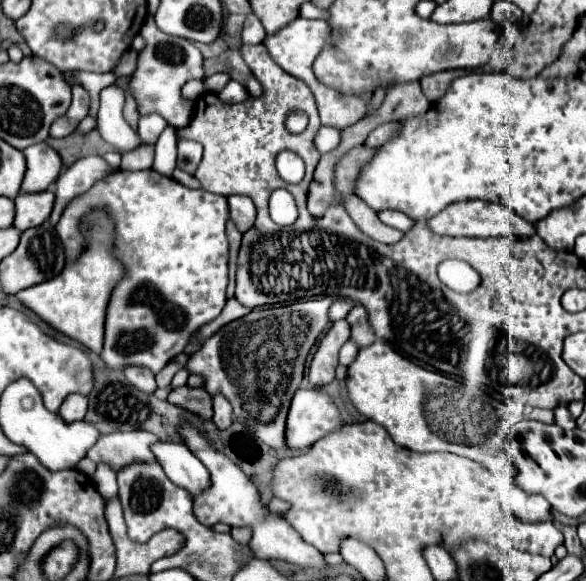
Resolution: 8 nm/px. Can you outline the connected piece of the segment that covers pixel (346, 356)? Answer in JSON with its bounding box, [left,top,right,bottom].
[339,339,359,365]

